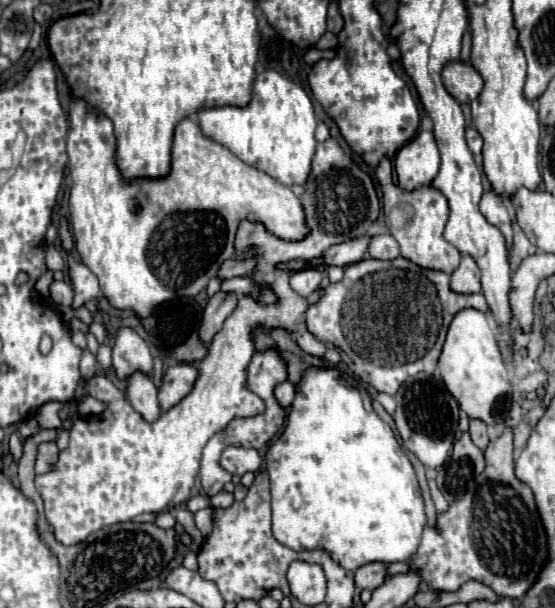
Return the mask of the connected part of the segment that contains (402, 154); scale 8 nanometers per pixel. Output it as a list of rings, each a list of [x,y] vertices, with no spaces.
[[[420,130],[414,140],[402,146],[396,154],[398,186],[404,190],[416,190],[434,180],[440,168],[440,156],[432,132]]]

